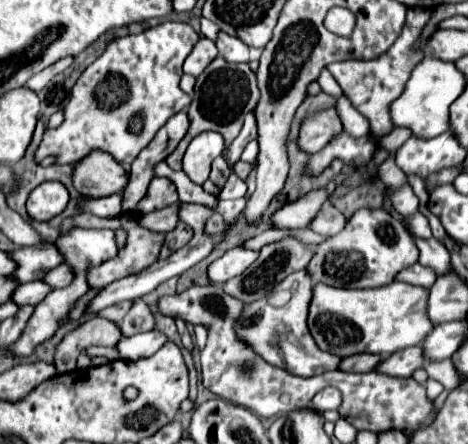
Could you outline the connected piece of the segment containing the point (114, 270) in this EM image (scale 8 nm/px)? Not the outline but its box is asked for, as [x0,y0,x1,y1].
[62,212,164,288]

